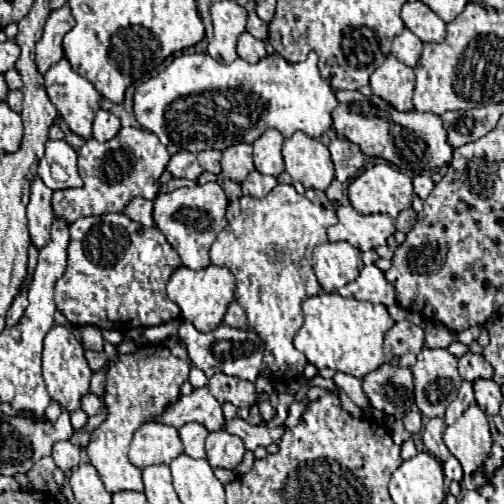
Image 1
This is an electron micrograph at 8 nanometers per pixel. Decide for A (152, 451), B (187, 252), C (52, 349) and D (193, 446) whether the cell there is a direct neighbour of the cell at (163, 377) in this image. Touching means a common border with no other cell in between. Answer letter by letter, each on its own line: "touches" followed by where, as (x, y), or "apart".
A: touches (131, 442)
B: apart
C: touches (86, 359)
D: apart

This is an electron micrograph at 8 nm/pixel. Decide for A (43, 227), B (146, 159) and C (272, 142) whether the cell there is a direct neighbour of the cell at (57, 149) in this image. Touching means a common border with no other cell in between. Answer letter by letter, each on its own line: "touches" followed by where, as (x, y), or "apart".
A: touches (44, 183)
B: touches (78, 174)
C: apart

